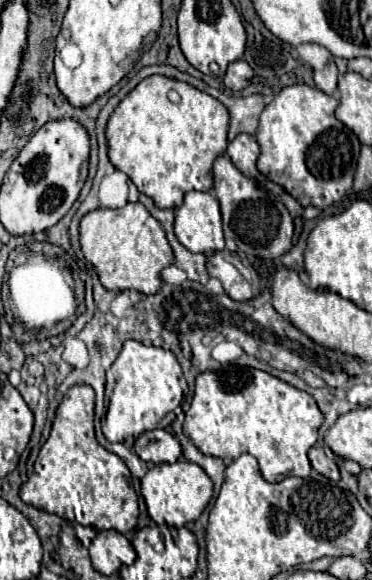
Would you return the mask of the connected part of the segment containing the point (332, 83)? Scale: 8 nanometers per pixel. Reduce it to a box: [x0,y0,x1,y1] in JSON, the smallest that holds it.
[315,62,337,94]

